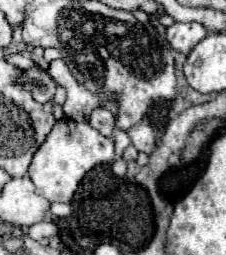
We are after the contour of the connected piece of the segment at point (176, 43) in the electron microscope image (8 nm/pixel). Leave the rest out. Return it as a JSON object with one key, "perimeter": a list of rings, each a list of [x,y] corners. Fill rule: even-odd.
{"perimeter":[[[174,23],[166,29],[166,39],[174,51],[188,55],[202,39],[206,37],[206,29],[196,23]]]}

